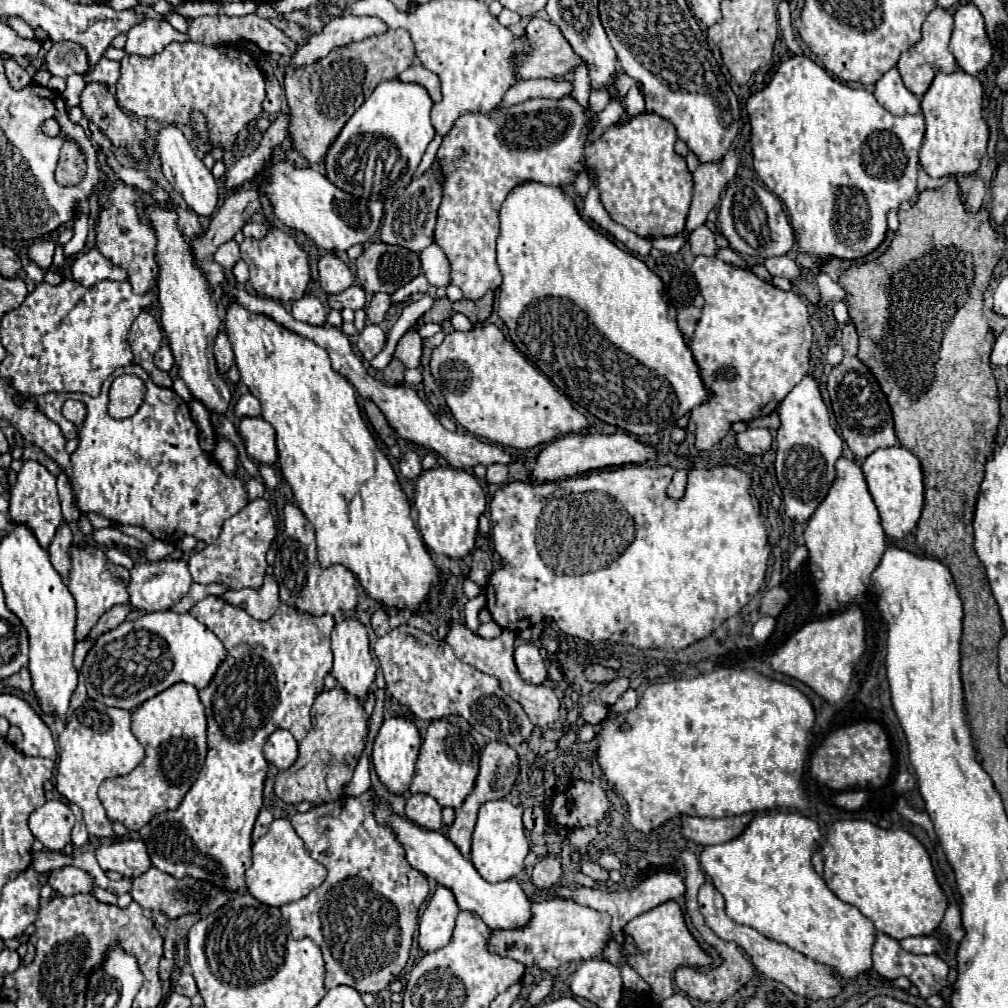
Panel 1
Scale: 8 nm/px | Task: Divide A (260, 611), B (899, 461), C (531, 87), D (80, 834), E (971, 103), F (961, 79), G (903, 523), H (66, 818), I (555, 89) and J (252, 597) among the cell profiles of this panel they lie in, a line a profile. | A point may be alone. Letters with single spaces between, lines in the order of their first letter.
A J
B G
C I
D
E F
H

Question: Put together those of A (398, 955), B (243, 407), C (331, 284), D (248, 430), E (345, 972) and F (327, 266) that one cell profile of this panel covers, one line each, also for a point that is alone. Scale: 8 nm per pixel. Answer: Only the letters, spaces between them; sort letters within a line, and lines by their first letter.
A E
B
C F
D

